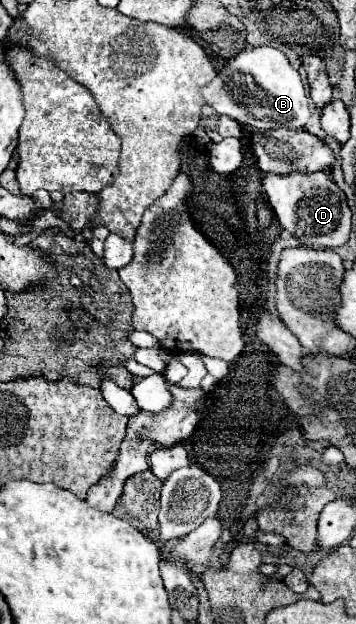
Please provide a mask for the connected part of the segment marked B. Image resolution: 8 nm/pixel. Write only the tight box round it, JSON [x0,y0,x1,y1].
[202,46,310,130]

